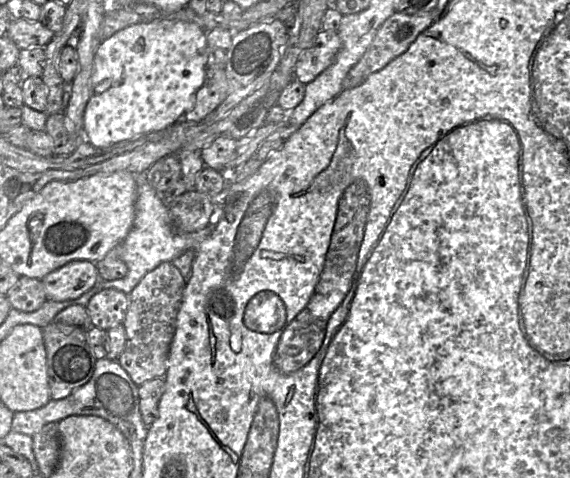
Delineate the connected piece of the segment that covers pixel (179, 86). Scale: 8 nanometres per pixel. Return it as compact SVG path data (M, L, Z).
M185 21L143 22L128 26L103 40L98 46L94 58L93 73L90 79L90 98L84 111L82 135L93 146L105 148L143 134L164 130L181 120L184 114L193 107L196 92L205 82L208 62L207 48L207 32L197 24Z

